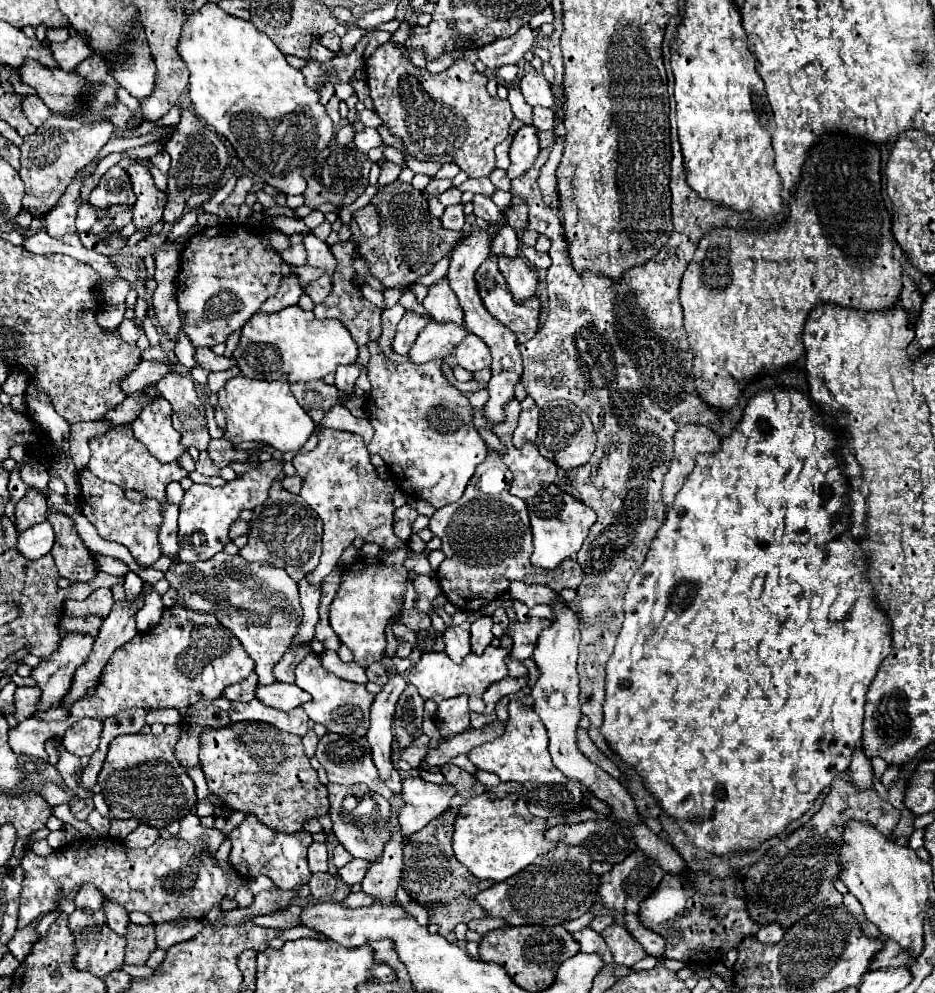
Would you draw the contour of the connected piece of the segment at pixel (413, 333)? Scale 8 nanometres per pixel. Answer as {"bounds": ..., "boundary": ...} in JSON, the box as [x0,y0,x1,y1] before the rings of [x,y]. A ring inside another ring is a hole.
{"bounds":[390,310,430,356],"boundary":[[[408,310],[404,314],[404,318],[398,322],[398,328],[396,328],[396,336],[390,344],[390,348],[396,352],[396,354],[402,354],[406,356],[408,354],[408,348],[414,344],[418,332],[430,322],[428,316],[418,316],[414,314],[412,310]]]}

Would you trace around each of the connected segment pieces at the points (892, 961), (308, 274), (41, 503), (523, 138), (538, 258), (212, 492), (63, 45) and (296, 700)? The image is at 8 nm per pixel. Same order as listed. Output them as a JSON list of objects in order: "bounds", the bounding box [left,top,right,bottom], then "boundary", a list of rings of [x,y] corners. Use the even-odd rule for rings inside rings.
[{"bounds":[868,937,912,970],"boundary":[[[884,937],[884,948],[876,954],[876,964],[870,964],[868,970],[880,970],[886,966],[904,966],[910,964],[912,960],[908,960],[908,956],[904,956],[904,952],[900,952],[900,948],[896,948],[894,940]]]},{"bounds":[296,266,324,286],"boundary":[[[298,266],[296,268],[296,276],[298,276],[298,280],[300,280],[302,286],[306,286],[308,282],[312,282],[320,274],[324,274],[324,272],[320,272],[320,268],[312,268],[312,266]]]},{"bounds":[16,488,46,532],"boundary":[[[30,488],[18,502],[16,502],[16,526],[20,532],[28,530],[30,526],[46,520],[46,496],[40,490]]]},{"bounds":[508,126,540,178],"boundary":[[[522,126],[510,144],[510,168],[508,168],[508,176],[516,178],[520,174],[524,174],[536,160],[540,148],[538,148],[538,136],[536,136],[536,128],[534,126]]]},{"bounds":[520,246,550,270],"boundary":[[[522,246],[520,252],[522,252],[522,256],[524,256],[534,268],[538,268],[538,270],[546,270],[548,264],[550,264],[550,256],[548,256],[548,254],[538,252],[538,250],[530,248],[530,246]]]},{"bounds":[178,460,284,562],"boundary":[[[266,460],[260,464],[260,468],[246,472],[242,478],[230,480],[224,486],[211,487],[206,484],[194,484],[184,492],[184,498],[180,502],[180,518],[178,518],[178,544],[180,552],[178,558],[182,562],[198,562],[208,560],[214,554],[222,552],[224,546],[230,542],[228,532],[230,524],[240,516],[246,508],[256,508],[264,504],[268,498],[268,488],[272,480],[282,472],[284,460]]]},{"bounds":[42,32,92,72],"boundary":[[[76,32],[66,42],[42,40],[42,44],[52,50],[52,58],[56,60],[58,68],[66,72],[72,72],[82,60],[86,60],[92,54],[92,48],[88,46],[88,42],[82,40],[82,36],[78,36]]]},{"bounds":[256,684,310,710],"boundary":[[[270,684],[270,686],[258,686],[256,688],[256,700],[260,700],[262,704],[276,708],[276,710],[294,710],[298,706],[302,706],[304,702],[310,700],[308,692],[300,690],[296,684]]]}]

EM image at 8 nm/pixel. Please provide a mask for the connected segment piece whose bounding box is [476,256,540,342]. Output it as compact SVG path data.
M488 256L482 262L476 272L476 282L488 312L506 328L510 328L516 334L518 342L528 342L538 330L540 300L530 298L524 304L516 304L512 300L512 294L508 292L504 276L498 270L496 256Z

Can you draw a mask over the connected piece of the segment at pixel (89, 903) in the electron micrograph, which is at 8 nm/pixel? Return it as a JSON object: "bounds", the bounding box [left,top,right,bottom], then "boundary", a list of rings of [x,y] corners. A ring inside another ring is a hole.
{"bounds":[74,884,104,912],"boundary":[[[84,884],[84,888],[80,888],[80,892],[76,892],[74,902],[78,908],[88,908],[94,912],[94,910],[102,908],[104,896],[100,896],[100,890],[92,888],[92,884]]]}

